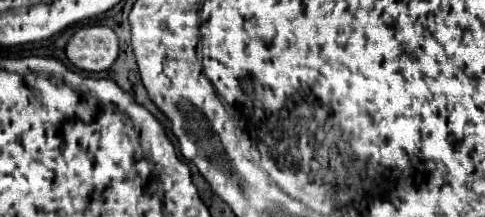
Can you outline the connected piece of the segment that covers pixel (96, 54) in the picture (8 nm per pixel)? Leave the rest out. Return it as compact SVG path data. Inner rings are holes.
M106 26L80 28L66 44L66 58L76 70L108 70L118 56L118 38Z

